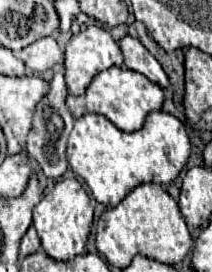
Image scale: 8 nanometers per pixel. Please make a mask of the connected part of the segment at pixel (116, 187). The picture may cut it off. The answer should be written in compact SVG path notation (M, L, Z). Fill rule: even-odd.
M151 112L145 126L131 134L115 128L101 114L83 114L75 120L67 142L67 160L75 176L83 178L93 198L105 206L117 206L135 186L145 182L169 186L187 164L189 152L191 144L183 124L165 112Z

